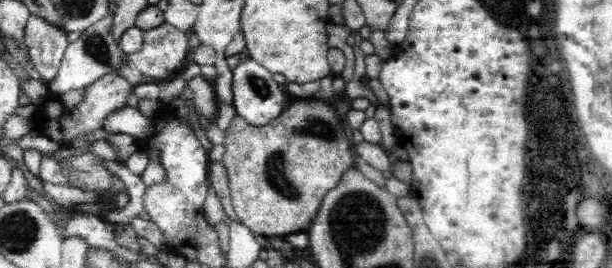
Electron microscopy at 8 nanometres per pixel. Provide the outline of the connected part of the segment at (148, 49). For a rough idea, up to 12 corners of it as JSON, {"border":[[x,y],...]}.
{"border":[[164,22],[144,32],[129,63],[169,81],[190,53],[188,34]]}

